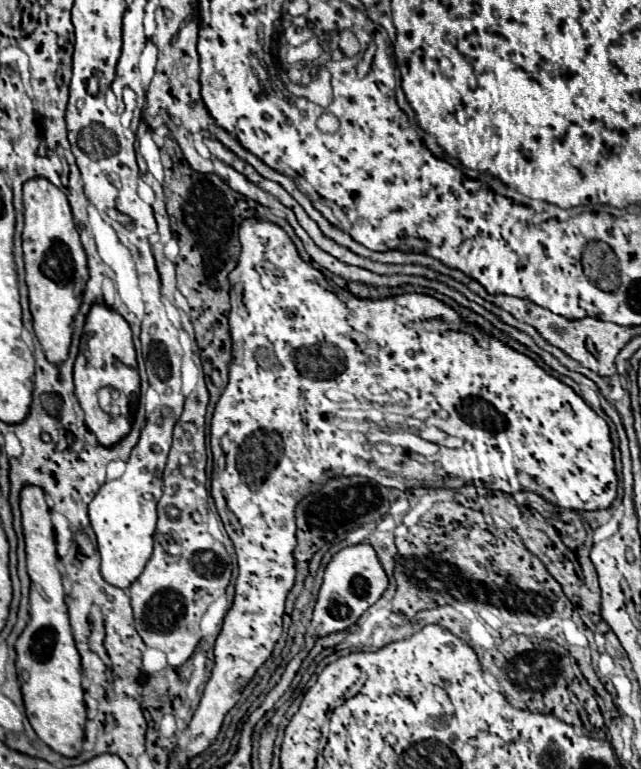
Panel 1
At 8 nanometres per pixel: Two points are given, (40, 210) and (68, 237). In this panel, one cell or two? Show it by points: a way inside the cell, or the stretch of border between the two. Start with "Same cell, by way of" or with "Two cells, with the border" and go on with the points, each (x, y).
Same cell, by way of (54, 225)

